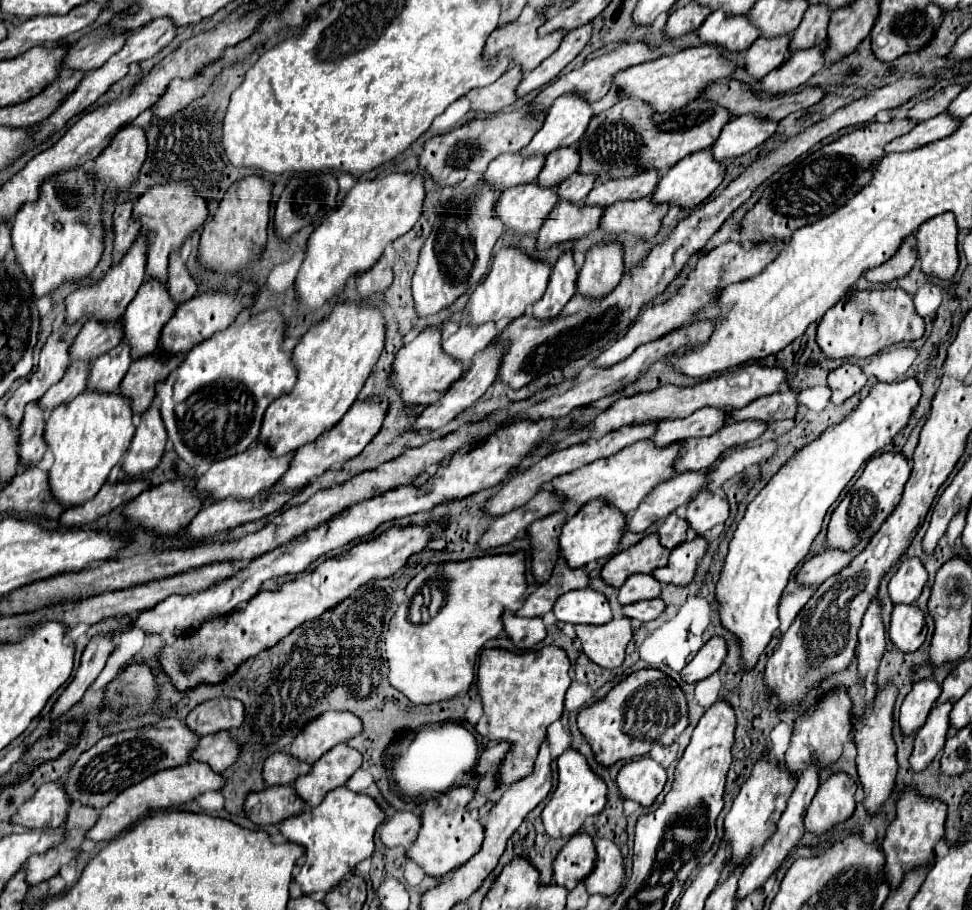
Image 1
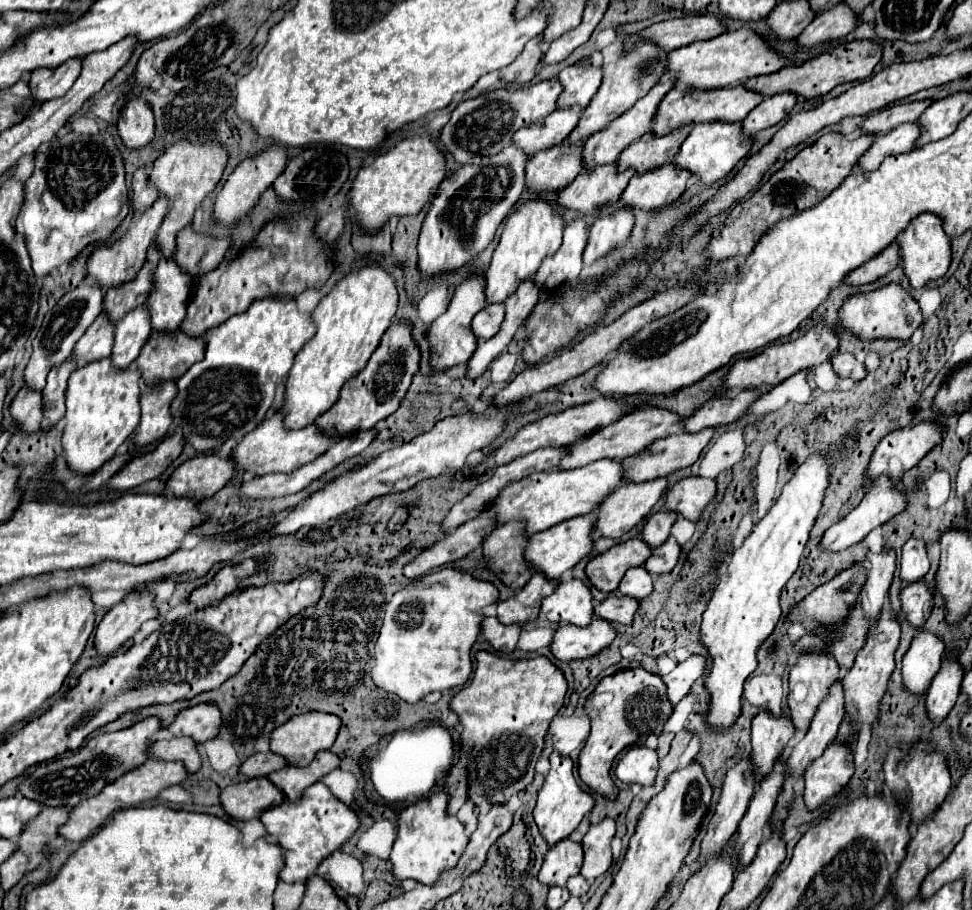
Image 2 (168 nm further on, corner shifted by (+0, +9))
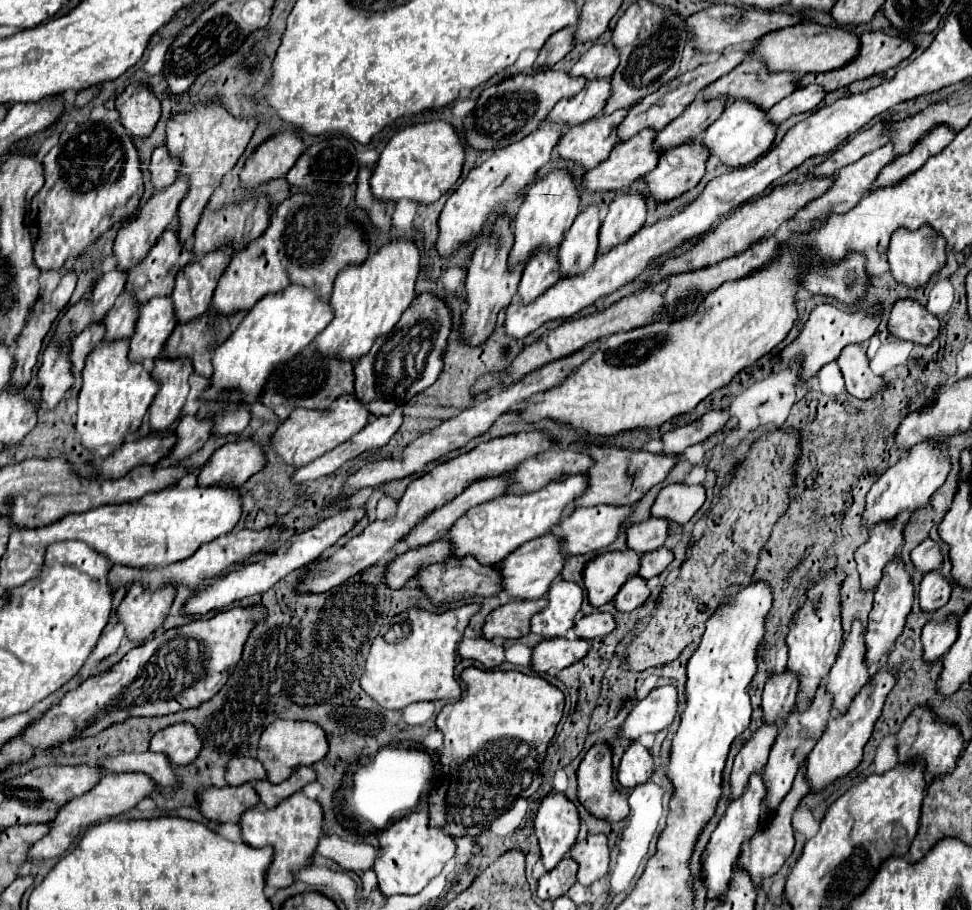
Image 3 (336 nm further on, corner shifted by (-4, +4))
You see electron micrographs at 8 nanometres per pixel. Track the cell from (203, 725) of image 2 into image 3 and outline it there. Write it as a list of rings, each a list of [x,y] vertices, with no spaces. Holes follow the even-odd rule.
[[[174,724],[160,732],[156,732],[150,740],[152,752],[164,752],[172,766],[190,764],[200,752],[200,738],[196,738],[196,730],[188,724]]]

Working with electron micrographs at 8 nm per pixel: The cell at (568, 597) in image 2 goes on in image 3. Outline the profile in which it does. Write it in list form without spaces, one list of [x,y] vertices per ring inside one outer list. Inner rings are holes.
[[[558,578],[552,582],[548,594],[548,606],[534,614],[530,620],[530,630],[544,638],[564,636],[572,628],[582,604],[582,588],[574,582]]]

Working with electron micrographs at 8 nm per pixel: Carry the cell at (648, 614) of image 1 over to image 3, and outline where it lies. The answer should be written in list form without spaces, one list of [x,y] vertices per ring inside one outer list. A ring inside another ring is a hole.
[[[594,612],[590,616],[582,616],[574,622],[574,628],[578,638],[582,640],[594,640],[600,636],[606,636],[614,630],[614,618],[610,614],[602,614],[602,612]]]

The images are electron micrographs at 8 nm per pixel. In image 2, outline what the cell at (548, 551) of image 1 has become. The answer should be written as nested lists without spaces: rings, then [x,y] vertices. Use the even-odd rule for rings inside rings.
[[[508,521],[498,525],[484,539],[484,557],[500,579],[512,589],[520,591],[532,577],[532,569],[524,557],[528,535],[524,533],[524,521]]]

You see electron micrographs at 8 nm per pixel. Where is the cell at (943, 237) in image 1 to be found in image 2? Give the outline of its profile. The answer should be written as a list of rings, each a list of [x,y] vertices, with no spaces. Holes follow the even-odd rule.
[[[922,213],[920,217],[912,219],[910,225],[900,233],[900,239],[896,239],[902,251],[902,265],[904,273],[910,279],[910,285],[914,289],[924,287],[928,281],[936,281],[946,275],[950,267],[950,237],[942,229],[942,219],[934,213]]]

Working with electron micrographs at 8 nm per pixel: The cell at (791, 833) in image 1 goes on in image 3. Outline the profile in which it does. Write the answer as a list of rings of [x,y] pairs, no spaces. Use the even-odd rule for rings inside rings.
[[[856,618],[852,622],[848,636],[844,636],[836,662],[826,678],[826,686],[834,696],[834,716],[840,716],[846,710],[846,706],[870,678],[864,654],[866,654],[864,626]]]

